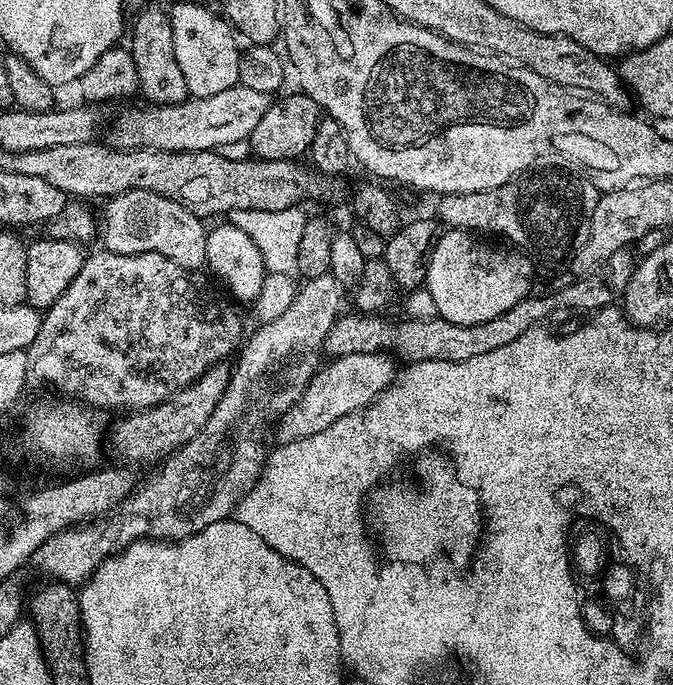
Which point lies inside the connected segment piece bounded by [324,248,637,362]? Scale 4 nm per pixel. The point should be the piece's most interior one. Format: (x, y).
(436, 339)

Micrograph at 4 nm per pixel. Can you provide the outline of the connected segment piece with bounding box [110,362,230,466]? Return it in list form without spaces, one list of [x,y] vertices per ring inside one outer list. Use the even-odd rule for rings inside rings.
[[[221,362],[206,370],[190,386],[186,386],[181,392],[175,392],[168,400],[164,400],[158,406],[133,411],[125,420],[120,420],[110,428],[110,440],[112,436],[112,448],[121,456],[121,461],[129,465],[137,466],[143,460],[156,460],[167,457],[176,449],[181,448],[214,414],[222,394],[228,389],[230,368],[227,363]]]

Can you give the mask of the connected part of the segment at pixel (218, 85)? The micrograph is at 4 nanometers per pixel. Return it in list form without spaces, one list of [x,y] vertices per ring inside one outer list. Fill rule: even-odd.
[[[180,4],[176,9],[171,9],[172,29],[174,30],[174,58],[178,58],[178,66],[182,66],[182,74],[186,78],[186,86],[192,96],[209,96],[210,94],[218,94],[221,90],[230,90],[230,86],[240,83],[240,57],[242,55],[241,45],[236,45],[238,41],[237,33],[231,24],[224,19],[223,15],[211,12],[208,8],[203,8],[200,4]]]

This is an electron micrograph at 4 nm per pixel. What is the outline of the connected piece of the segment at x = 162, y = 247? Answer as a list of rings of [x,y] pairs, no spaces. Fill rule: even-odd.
[[[130,190],[121,196],[111,197],[102,216],[103,247],[114,254],[162,254],[178,266],[199,269],[207,261],[205,221],[195,216],[186,206],[168,200],[150,190]]]

